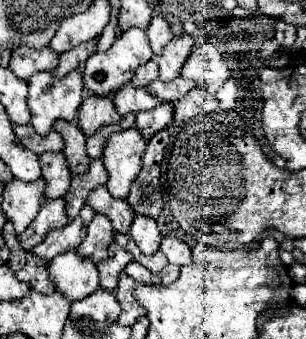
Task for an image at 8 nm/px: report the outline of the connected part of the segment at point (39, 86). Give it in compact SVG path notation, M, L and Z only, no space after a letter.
M76 68L72 72L68 72L68 76L64 78L54 78L52 72L38 72L34 76L28 78L28 86L30 86L30 94L28 94L28 106L32 112L32 120L30 124L36 128L36 132L40 136L44 136L46 132L50 132L52 124L58 118L64 120L76 120L78 116L78 106L82 102L82 94L84 94L84 84L82 84L82 68Z

